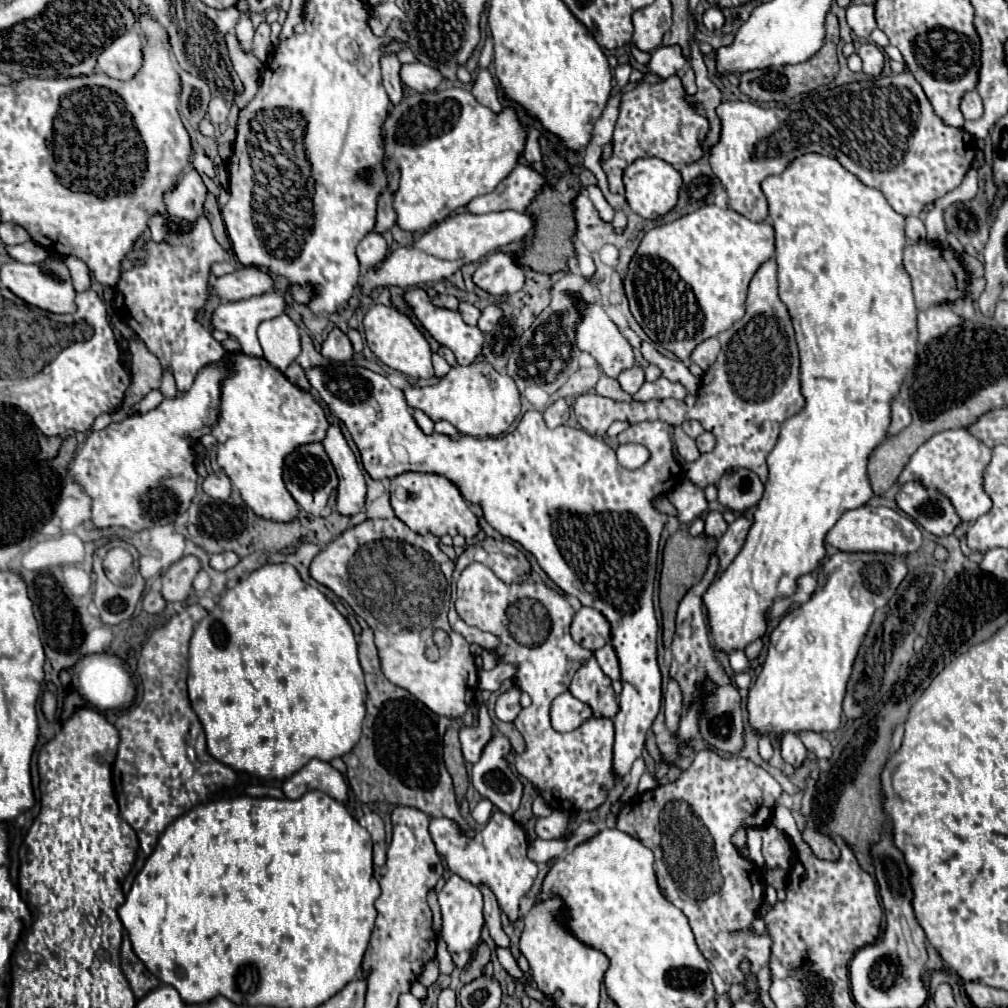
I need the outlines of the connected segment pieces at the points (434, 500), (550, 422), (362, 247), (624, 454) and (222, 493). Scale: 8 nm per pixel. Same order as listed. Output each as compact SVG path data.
M406 472L396 476L390 486L390 504L396 516L418 534L434 534L438 538L444 534L462 534L464 538L474 538L482 530L478 522L480 518L476 516L472 504L460 494L458 486L438 474Z
M564 398L556 400L552 406L548 406L544 410L544 422L546 422L548 428L558 428L558 426L566 424L568 422L568 416L570 416L570 408L564 402Z
M370 232L362 238L362 242L358 244L356 248L356 254L358 254L358 260L364 268L370 268L370 266L376 266L380 264L386 254L388 254L388 244L386 240L382 238L382 234L378 232Z
M628 442L628 444L620 444L618 450L618 462L628 468L628 470L638 470L642 468L648 458L650 458L650 452L642 446L642 444L634 444L634 442Z
M212 472L204 478L204 484L202 484L204 492L216 500L226 500L230 496L230 478L224 474L224 472Z

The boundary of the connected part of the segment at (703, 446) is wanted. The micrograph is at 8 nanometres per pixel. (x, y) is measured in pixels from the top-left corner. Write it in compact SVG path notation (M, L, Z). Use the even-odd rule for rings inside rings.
M702 432L702 434L696 438L696 444L698 444L698 450L700 450L700 452L710 452L710 450L714 448L716 440L714 440L714 436L712 436L710 432Z

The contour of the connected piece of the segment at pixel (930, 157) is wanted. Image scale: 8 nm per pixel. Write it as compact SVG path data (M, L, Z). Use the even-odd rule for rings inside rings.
M910 72L880 76L814 92L806 96L800 104L784 110L788 110L788 118L784 118L782 110L766 110L752 102L722 102L716 110L722 120L722 136L720 142L712 148L710 164L730 196L730 208L750 220L768 218L768 202L760 188L762 180L772 174L784 172L798 156L810 152L840 160L854 176L860 178L862 184L880 190L888 204L902 216L920 216L928 204L958 188L974 162L974 136L968 134L964 128L944 124L942 118L934 112L926 94L922 92L922 86L914 80Z

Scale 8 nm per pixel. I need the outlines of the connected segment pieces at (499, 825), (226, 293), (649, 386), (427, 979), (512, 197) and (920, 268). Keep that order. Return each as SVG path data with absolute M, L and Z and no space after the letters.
M494 812L488 820L488 824L484 826L484 830L480 830L474 840L466 838L452 820L430 818L430 836L436 844L438 854L446 860L448 868L454 874L462 876L464 880L468 880L476 886L488 884L490 890L498 898L500 910L504 910L510 920L518 918L518 902L534 884L534 878L538 874L538 866L532 860L528 860L526 834L524 834L522 826L518 822L514 822L512 816L506 816L502 812Z
M248 266L218 278L214 290L222 302L236 302L236 300L246 300L252 296L262 296L272 292L274 280L266 270Z
M658 378L654 382L646 382L632 398L636 402L650 402L650 400L664 400L664 398L676 398L682 400L686 396L686 390L682 384L672 384L668 378Z
M434 958L424 965L418 981L425 987L429 987L435 983L439 975L439 964L437 959Z
M520 162L514 172L490 194L478 196L468 204L468 210L474 214L488 214L500 210L526 210L530 202L542 192L546 178L536 172L530 164Z
M920 240L916 244L906 246L904 250L904 268L912 278L912 286L914 286L914 298L916 298L916 308L930 308L934 304L952 304L960 298L966 296L966 288L970 282L970 276L962 264L962 260L942 248L940 244L932 242L932 240Z

